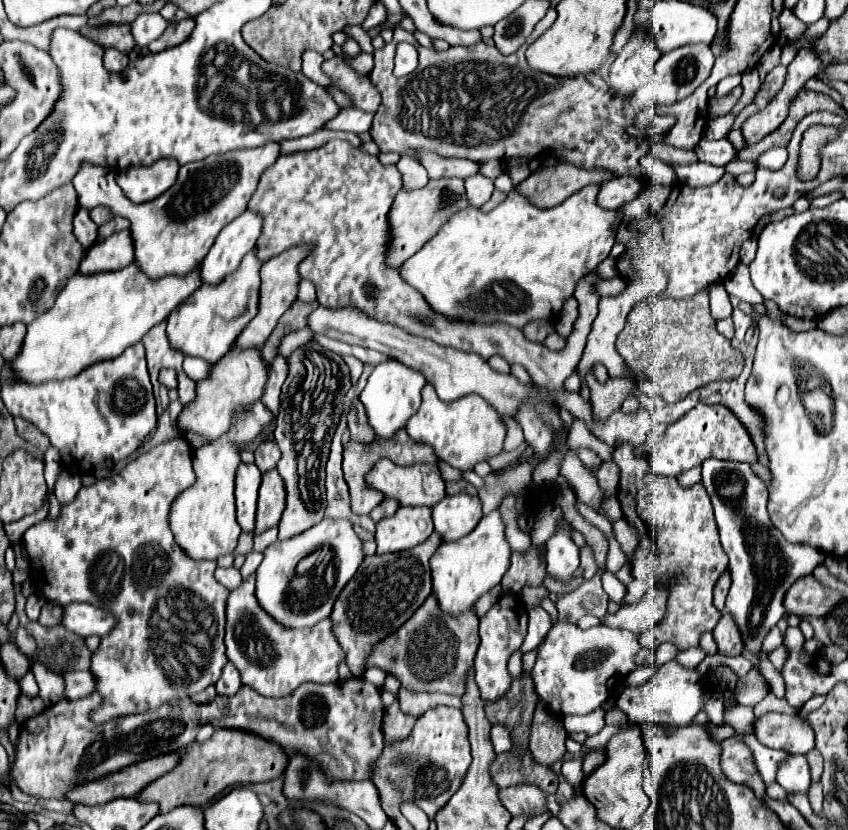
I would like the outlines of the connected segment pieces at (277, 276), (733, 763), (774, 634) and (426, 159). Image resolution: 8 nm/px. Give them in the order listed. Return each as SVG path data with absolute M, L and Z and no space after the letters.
M301 246L301 248L291 248L285 250L283 254L267 260L261 266L261 290L259 290L259 312L257 316L247 324L247 328L237 336L235 340L235 348L261 348L265 344L265 340L269 338L269 334L273 332L273 328L277 326L277 320L283 316L283 312L295 302L297 298L297 284L299 284L299 272L297 272L297 264L303 260L303 256L307 256L309 248Z
M737 736L721 742L721 770L729 780L737 784L747 784L765 804L765 784L755 768L749 746L743 744Z
M775 626L769 634L767 634L767 638L765 638L765 642L763 642L763 650L769 654L771 650L775 650L777 646L781 646L783 644L783 634L779 632L779 628Z
M421 152L421 164L427 168L429 178L467 178L471 174L479 174L479 164L473 160L463 158L443 158L437 154L425 154Z

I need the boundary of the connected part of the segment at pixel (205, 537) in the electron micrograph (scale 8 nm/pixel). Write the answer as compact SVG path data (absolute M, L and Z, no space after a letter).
M255 400L253 404L247 404L247 406L237 406L235 414L233 414L231 428L221 438L217 438L215 442L207 442L207 444L195 448L195 452L193 452L193 470L197 474L197 480L195 480L195 484L191 488L183 490L175 498L175 504L171 504L171 516L169 516L171 530L175 534L177 544L191 558L195 558L195 560L215 560L215 558L219 558L223 554L231 554L237 548L237 538L241 534L241 528L239 528L239 524L235 520L235 468L241 464L239 452L241 452L241 446L255 440L271 422L273 422L273 412L261 400Z

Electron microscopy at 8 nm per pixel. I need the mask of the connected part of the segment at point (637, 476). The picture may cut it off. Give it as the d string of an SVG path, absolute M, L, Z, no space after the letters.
M619 444L613 450L613 462L619 466L621 476L617 498L625 520L633 524L639 538L631 556L631 568L647 566L655 588L667 592L665 618L647 632L641 632L639 642L649 650L665 642L687 650L699 646L701 634L713 630L721 618L721 612L713 606L713 586L727 568L727 554L719 542L719 528L703 484L683 488L677 478L653 476L647 458L635 450L633 444Z

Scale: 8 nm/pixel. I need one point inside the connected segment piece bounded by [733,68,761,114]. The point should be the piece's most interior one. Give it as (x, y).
(751, 80)

